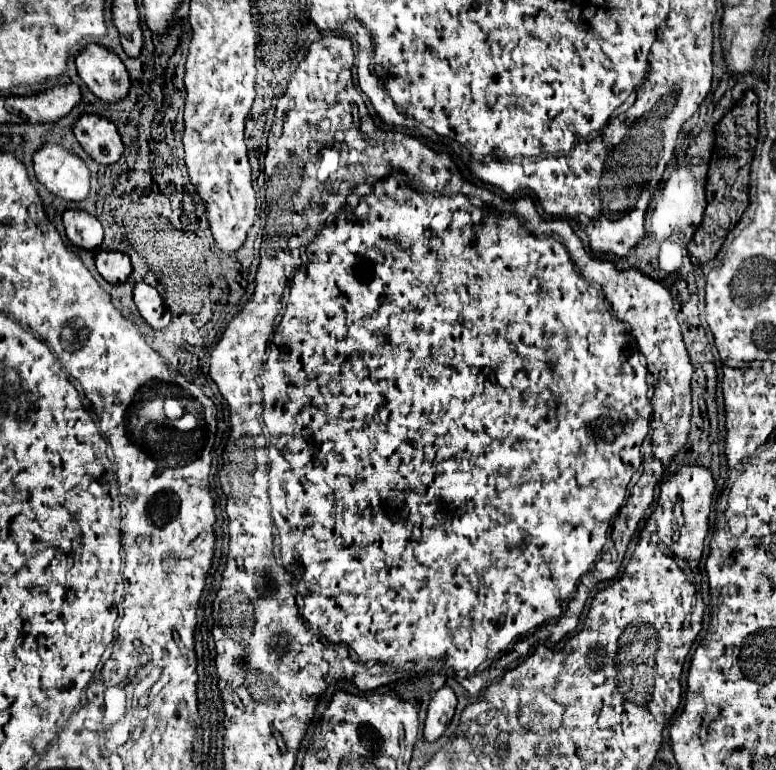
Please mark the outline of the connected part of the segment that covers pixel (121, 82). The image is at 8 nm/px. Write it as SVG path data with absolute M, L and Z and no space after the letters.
M100 43L86 45L76 57L76 69L88 89L102 101L116 103L128 95L130 79L120 57Z

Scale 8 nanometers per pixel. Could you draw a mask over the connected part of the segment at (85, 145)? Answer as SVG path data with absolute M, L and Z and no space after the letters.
M84 113L72 127L82 149L98 163L116 163L122 155L122 141L112 121L106 117Z

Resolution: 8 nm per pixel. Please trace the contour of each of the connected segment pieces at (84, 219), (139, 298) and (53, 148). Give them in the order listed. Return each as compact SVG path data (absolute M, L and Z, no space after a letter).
M66 209L62 215L64 227L66 227L66 237L70 239L72 245L82 247L82 249L98 249L102 245L102 223L80 209Z
M136 283L134 291L132 291L132 299L134 305L138 307L140 315L144 317L144 321L154 327L154 329L164 329L170 323L170 311L164 307L164 301L160 297L160 293L146 285L146 283Z
M44 145L34 153L38 181L54 195L68 201L84 201L90 191L90 171L86 163L62 145Z

